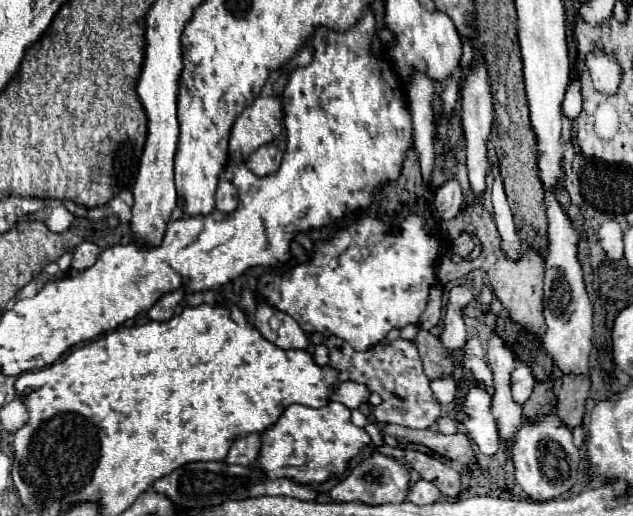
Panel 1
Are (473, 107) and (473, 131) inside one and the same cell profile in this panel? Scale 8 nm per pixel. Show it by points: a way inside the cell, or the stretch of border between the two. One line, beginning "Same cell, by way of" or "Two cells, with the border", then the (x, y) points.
Same cell, by way of (473, 119)

